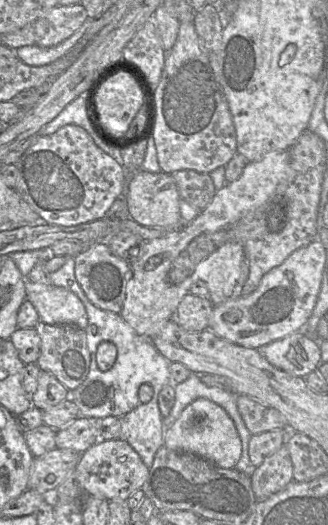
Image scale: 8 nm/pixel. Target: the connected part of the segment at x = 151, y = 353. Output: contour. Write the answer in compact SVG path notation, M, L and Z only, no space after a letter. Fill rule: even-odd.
M68 256L65 264L59 270L50 273L50 279L52 285L66 288L75 293L84 304L88 315L89 324L85 331L87 333L88 350L91 355L89 372L81 385L70 390L67 398L67 400L78 406L81 417L120 417L120 439L128 442L139 454L143 463L150 468L155 453L164 445L165 432L179 418L183 409L197 398L207 398L225 409L234 421L239 433L242 454L234 468L250 476L252 475L255 466L251 463L248 454L252 434L241 417L237 407L237 396L233 392L208 386L201 381L197 374L192 373L185 381L175 385L175 403L170 414L163 418L158 405L158 396L161 389L172 382L170 362L157 350L149 338L138 335L120 314L100 309L87 298L75 277L74 256ZM102 342L112 342L117 348L117 359L108 371L102 371L97 365L97 350ZM142 384L149 384L153 388L153 397L146 404L140 403L138 397L138 391Z

